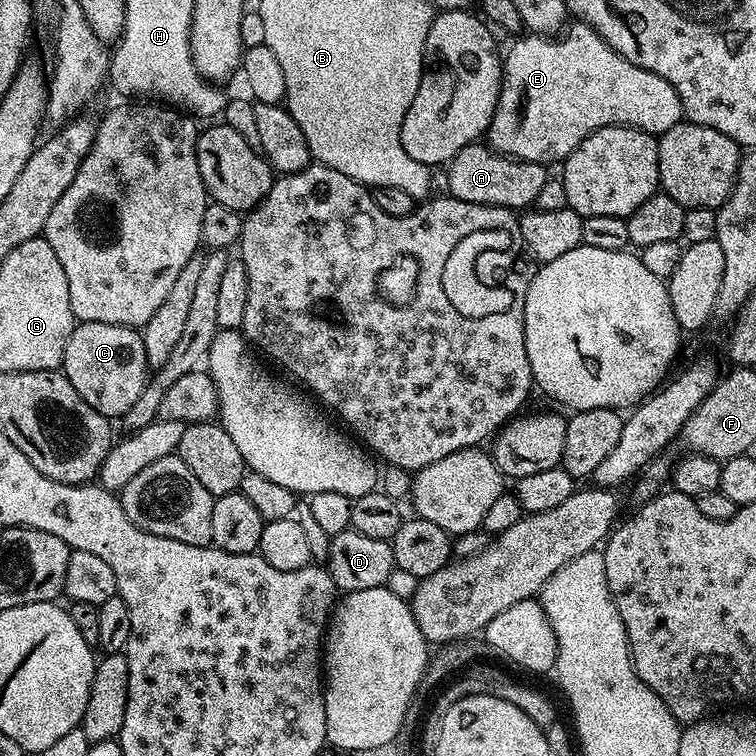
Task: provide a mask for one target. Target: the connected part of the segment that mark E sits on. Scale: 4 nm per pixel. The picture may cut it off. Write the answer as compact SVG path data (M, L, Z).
M574 24L555 38L548 34L521 35L513 39L516 41L512 49L503 57L504 80L500 83L500 97L486 140L496 151L511 156L513 160L529 160L548 166L551 160L567 160L569 154L599 128L627 126L641 128L643 132L663 134L681 123L684 107L674 86L666 78L615 52L588 24Z

